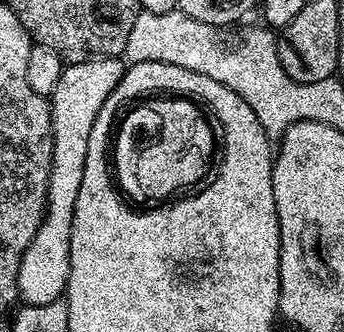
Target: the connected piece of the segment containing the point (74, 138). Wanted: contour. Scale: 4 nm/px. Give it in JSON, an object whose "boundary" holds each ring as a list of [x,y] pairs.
{"boundary":[[[120,57],[116,58],[86,58],[83,62],[71,62],[68,63],[62,69],[59,76],[59,84],[55,84],[52,94],[48,95],[49,111],[51,112],[51,124],[53,125],[53,163],[51,164],[51,172],[49,173],[49,197],[47,199],[47,213],[45,215],[45,221],[41,223],[41,229],[37,231],[33,242],[23,252],[21,257],[21,263],[17,269],[17,288],[19,291],[20,301],[23,303],[30,302],[30,307],[36,308],[42,305],[43,300],[45,302],[56,302],[65,293],[65,286],[69,283],[69,249],[71,248],[71,224],[73,223],[73,213],[75,212],[75,204],[77,203],[77,197],[79,196],[79,188],[83,184],[83,168],[87,164],[89,157],[87,156],[87,144],[91,140],[91,128],[95,128],[95,120],[99,116],[99,112],[103,108],[103,104],[107,100],[107,96],[111,96],[111,92],[119,84],[119,80],[125,75],[126,67],[123,65]]]}

